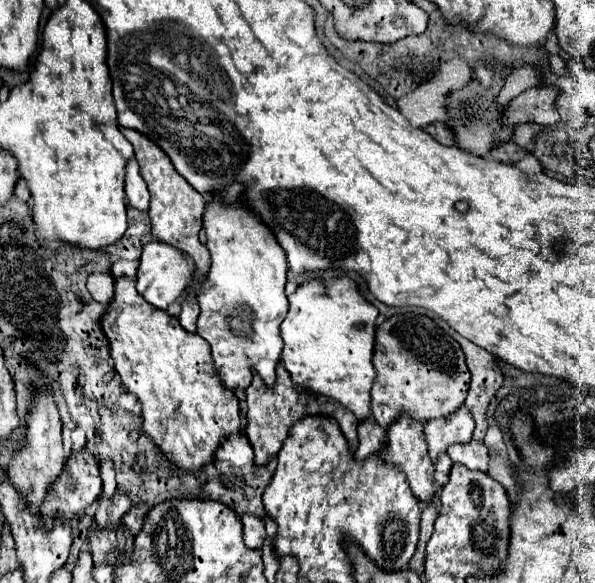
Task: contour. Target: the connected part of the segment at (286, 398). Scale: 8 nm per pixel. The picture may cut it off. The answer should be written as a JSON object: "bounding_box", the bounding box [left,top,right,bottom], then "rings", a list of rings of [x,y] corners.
{"bounding_box":[246,364,328,466],"rings":[[[278,364],[278,368],[276,368],[274,386],[262,384],[262,378],[254,372],[254,380],[246,390],[246,402],[248,402],[248,428],[246,428],[246,434],[248,434],[250,444],[254,448],[254,454],[256,454],[256,466],[268,464],[268,460],[278,454],[280,444],[286,440],[290,428],[298,420],[302,420],[306,416],[318,416],[322,412],[328,412],[324,408],[322,400],[326,400],[326,398],[322,398],[320,394],[314,394],[310,390],[298,388],[290,380],[290,374],[284,370],[282,364]]]}

